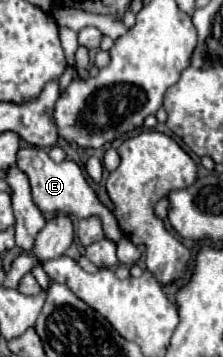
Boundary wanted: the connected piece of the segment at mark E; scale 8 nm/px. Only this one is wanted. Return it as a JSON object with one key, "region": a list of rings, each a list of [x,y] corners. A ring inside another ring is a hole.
{"region":[[[25,146],[19,150],[17,154],[17,166],[29,176],[29,182],[31,182],[31,192],[33,192],[33,202],[35,206],[41,210],[41,212],[61,212],[61,214],[67,214],[67,216],[75,216],[75,218],[91,218],[91,216],[97,216],[103,224],[103,232],[105,232],[105,238],[113,240],[113,242],[119,242],[125,234],[115,218],[115,214],[105,206],[101,204],[97,192],[89,186],[83,170],[71,162],[71,160],[63,160],[59,164],[55,164],[47,150],[45,148],[37,148],[37,146]]]}

